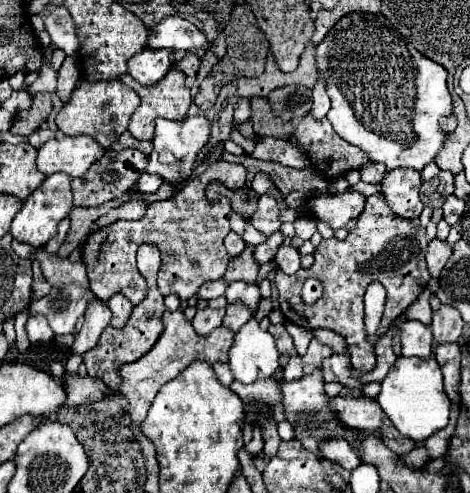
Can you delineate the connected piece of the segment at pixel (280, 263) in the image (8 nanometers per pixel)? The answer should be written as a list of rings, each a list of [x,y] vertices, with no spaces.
[[[285,238],[283,244],[279,246],[277,250],[277,256],[275,256],[275,264],[279,270],[283,270],[285,274],[295,274],[299,270],[299,250],[291,246],[291,240]]]

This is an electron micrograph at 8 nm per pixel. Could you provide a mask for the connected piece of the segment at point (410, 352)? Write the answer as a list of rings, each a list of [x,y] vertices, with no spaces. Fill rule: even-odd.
[[[407,320],[401,326],[401,348],[403,348],[403,356],[429,358],[433,348],[431,328],[421,324],[419,320]]]

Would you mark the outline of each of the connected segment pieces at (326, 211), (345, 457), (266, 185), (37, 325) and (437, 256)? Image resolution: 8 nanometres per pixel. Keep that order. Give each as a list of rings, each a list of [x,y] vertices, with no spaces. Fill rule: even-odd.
[[[347,190],[345,194],[321,194],[309,200],[309,214],[321,222],[327,222],[331,228],[345,228],[347,222],[353,222],[365,204],[365,196]]]
[[[331,436],[323,440],[319,444],[319,456],[323,460],[343,466],[345,470],[355,470],[361,464],[359,456],[355,454],[355,450],[349,446],[349,442],[343,436]]]
[[[259,172],[259,174],[255,174],[255,178],[253,178],[251,186],[253,186],[253,190],[255,190],[257,194],[265,194],[265,192],[269,192],[269,190],[273,188],[273,182],[271,182],[269,174]]]
[[[37,314],[37,316],[29,316],[29,322],[27,322],[27,334],[29,334],[29,340],[31,344],[37,344],[37,342],[49,342],[53,338],[53,332],[45,320],[45,316]]]
[[[431,240],[429,242],[429,248],[427,248],[427,266],[429,266],[429,272],[433,278],[439,276],[439,272],[443,270],[445,262],[449,260],[451,256],[451,246],[447,242],[441,242],[441,240]]]

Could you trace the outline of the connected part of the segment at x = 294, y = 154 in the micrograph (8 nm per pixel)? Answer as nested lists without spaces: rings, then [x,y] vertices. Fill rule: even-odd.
[[[263,137],[257,143],[251,156],[260,160],[275,161],[284,166],[303,169],[306,167],[305,159],[298,147],[288,140],[273,137]]]

